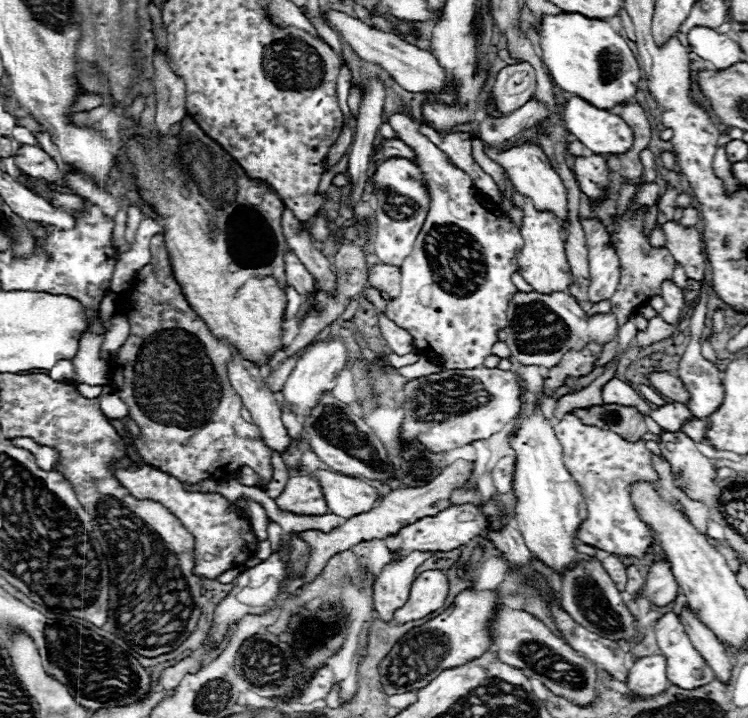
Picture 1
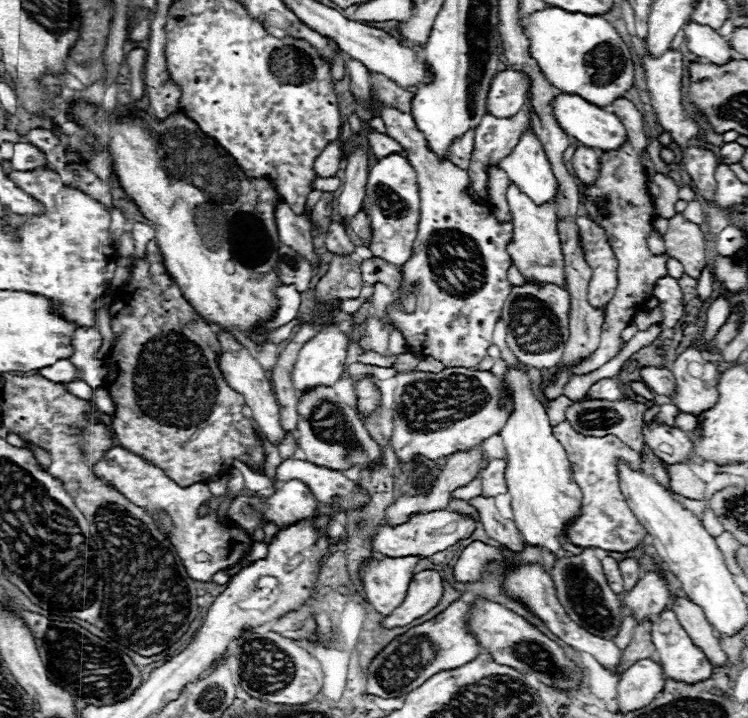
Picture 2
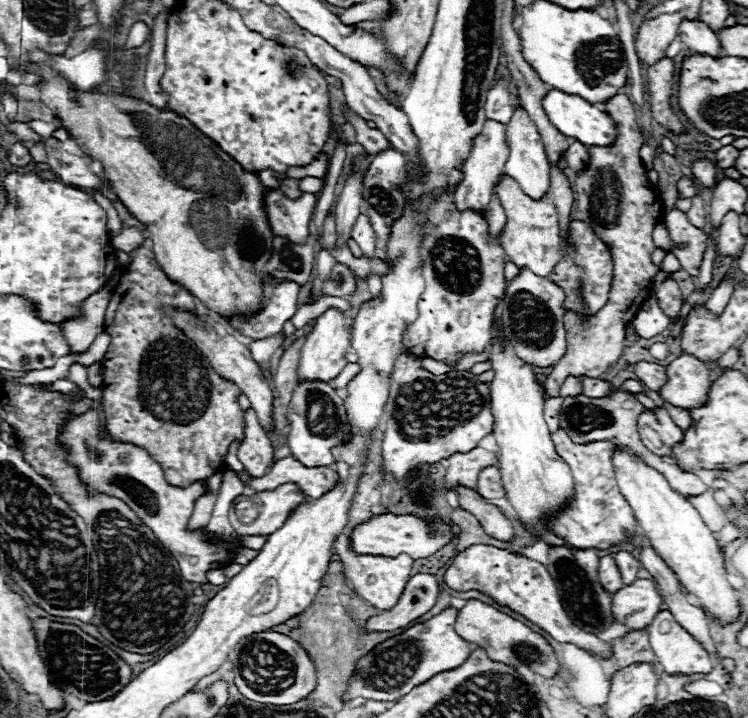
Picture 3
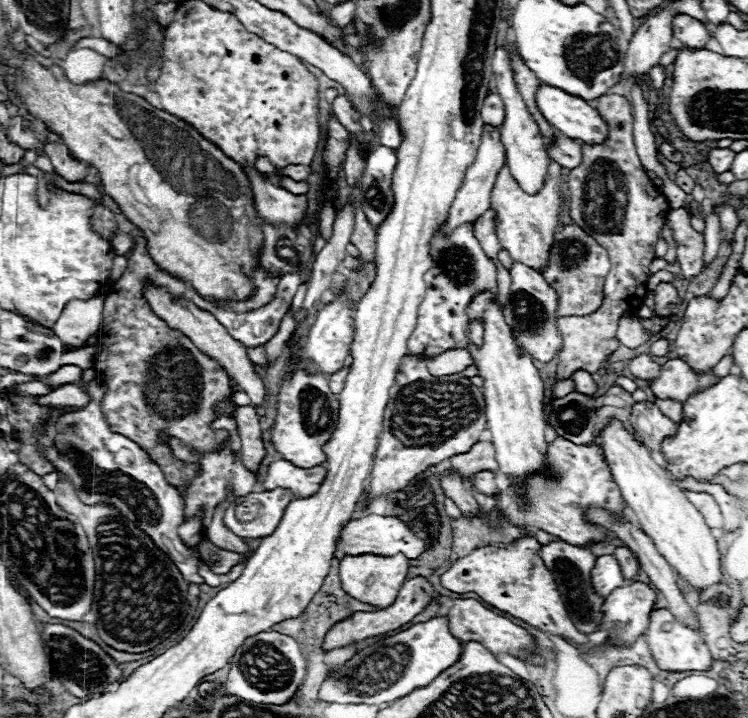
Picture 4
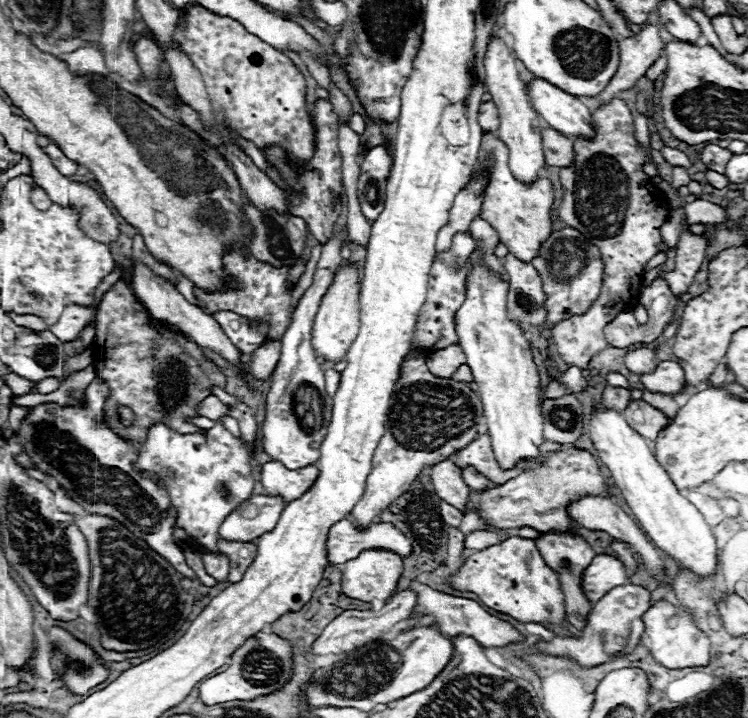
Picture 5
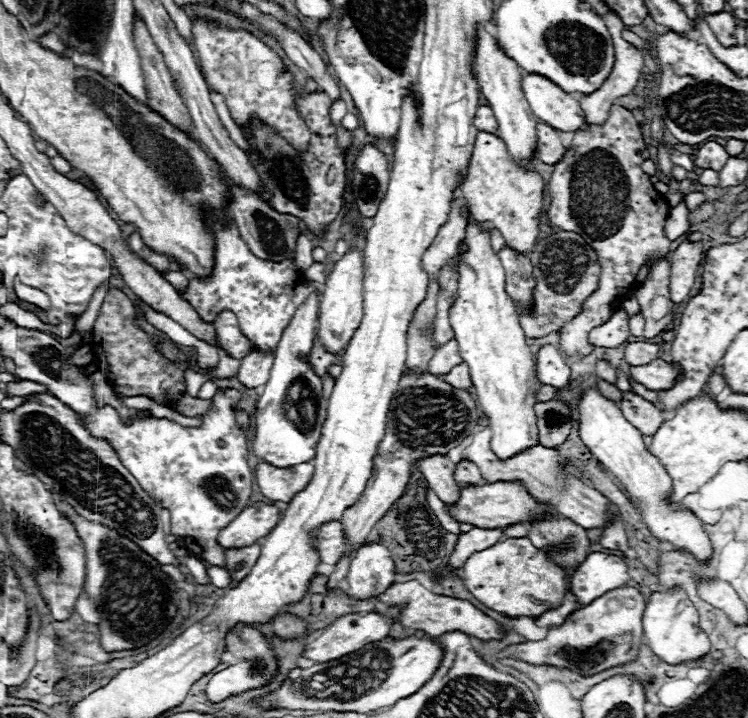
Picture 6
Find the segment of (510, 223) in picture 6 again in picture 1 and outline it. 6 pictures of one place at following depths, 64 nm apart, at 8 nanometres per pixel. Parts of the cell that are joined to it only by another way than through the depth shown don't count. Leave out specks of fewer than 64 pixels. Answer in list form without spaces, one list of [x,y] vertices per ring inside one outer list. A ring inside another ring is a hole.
[[[516,194],[514,202],[516,202],[516,206],[524,208],[524,220],[522,220],[522,228],[520,228],[520,234],[524,238],[524,248],[518,252],[518,264],[520,264],[522,278],[540,294],[550,294],[556,290],[568,292],[568,288],[574,280],[570,274],[570,264],[566,258],[562,234],[560,234],[560,228],[562,228],[560,222],[550,212],[536,212],[532,202],[522,194]]]

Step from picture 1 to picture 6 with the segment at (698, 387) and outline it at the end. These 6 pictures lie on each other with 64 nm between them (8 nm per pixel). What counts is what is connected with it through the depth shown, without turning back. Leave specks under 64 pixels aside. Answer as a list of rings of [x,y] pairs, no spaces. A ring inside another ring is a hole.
[[[654,360],[652,364],[648,366],[634,366],[630,368],[630,374],[632,378],[646,386],[648,390],[670,390],[676,382],[678,382],[678,368],[670,362],[664,362],[664,360]]]

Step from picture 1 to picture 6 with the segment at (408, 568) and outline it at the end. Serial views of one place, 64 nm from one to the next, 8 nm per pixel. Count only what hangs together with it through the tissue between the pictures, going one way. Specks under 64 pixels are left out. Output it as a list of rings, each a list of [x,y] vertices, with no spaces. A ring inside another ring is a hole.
[[[366,544],[352,558],[348,570],[348,584],[352,592],[346,592],[358,600],[370,600],[380,596],[394,584],[396,564],[392,560],[392,552],[382,544]]]

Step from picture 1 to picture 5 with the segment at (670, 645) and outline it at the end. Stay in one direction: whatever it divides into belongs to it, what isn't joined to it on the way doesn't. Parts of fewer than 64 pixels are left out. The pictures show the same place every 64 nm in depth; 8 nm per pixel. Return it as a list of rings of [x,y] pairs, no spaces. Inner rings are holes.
[[[656,602],[644,614],[644,638],[648,640],[646,646],[650,648],[654,660],[670,670],[676,668],[696,668],[706,666],[710,662],[710,640],[702,630],[698,630],[696,622],[688,612],[682,612],[678,606],[670,602]]]

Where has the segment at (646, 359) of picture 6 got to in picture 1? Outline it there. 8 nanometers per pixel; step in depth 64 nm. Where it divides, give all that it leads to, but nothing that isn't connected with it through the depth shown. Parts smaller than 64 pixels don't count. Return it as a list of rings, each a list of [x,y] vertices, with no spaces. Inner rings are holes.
[[[654,372],[654,374],[650,374],[650,382],[658,390],[658,394],[662,394],[674,402],[686,404],[690,400],[690,394],[684,388],[682,380],[670,372]]]

